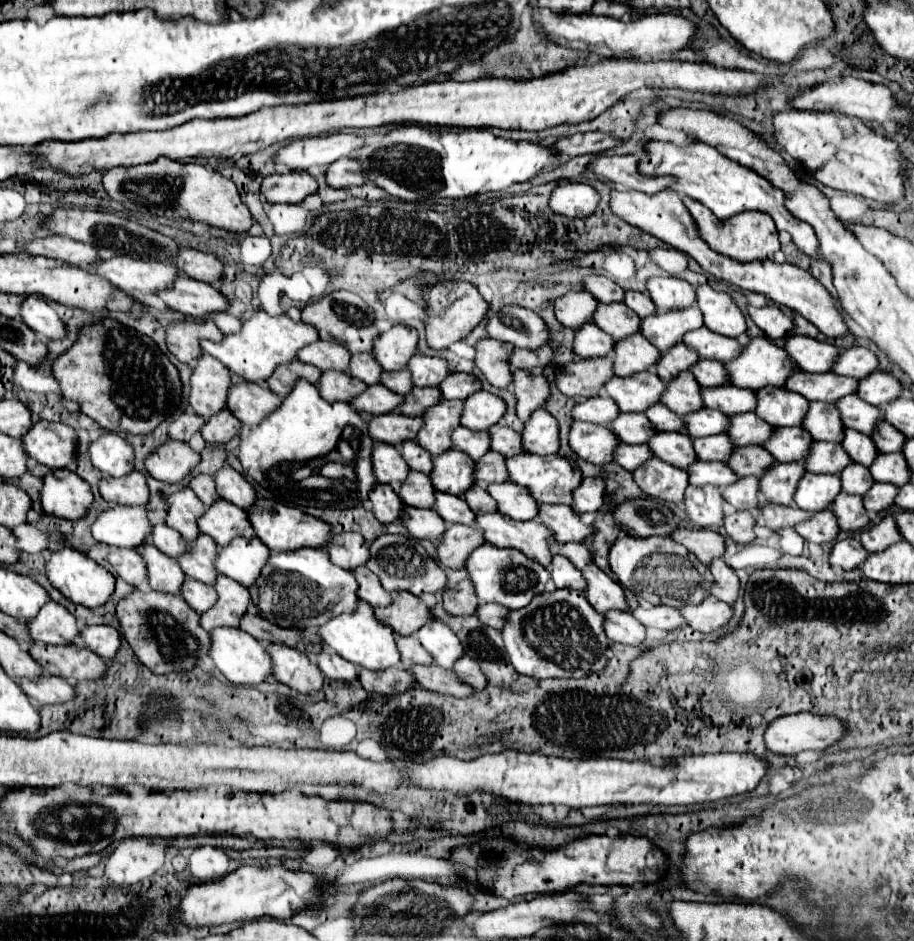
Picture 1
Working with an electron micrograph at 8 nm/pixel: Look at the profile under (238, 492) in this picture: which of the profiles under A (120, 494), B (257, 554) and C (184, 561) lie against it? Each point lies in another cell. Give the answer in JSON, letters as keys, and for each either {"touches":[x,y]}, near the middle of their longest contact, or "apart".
{"A":"apart","B":"apart","C":"apart"}

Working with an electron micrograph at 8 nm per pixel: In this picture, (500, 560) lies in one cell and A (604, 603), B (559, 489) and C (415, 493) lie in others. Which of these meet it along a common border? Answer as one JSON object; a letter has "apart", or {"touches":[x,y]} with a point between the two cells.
{"A":"apart","B":"apart","C":"apart"}

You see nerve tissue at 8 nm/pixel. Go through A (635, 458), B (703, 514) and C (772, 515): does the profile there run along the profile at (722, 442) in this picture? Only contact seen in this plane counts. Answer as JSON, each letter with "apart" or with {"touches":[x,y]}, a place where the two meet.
{"A":"apart","B":"apart","C":"apart"}

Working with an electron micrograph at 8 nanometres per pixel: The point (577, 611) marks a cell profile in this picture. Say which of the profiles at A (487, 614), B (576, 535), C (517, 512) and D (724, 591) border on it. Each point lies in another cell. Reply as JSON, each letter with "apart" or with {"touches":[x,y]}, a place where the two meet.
{"A":{"touches":[505,621]},"B":"apart","C":"apart","D":"apart"}

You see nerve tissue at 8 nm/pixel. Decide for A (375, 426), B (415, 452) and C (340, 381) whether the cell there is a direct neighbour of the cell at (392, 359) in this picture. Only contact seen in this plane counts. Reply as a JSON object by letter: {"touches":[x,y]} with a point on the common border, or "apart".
{"A":"apart","B":"apart","C":"apart"}

